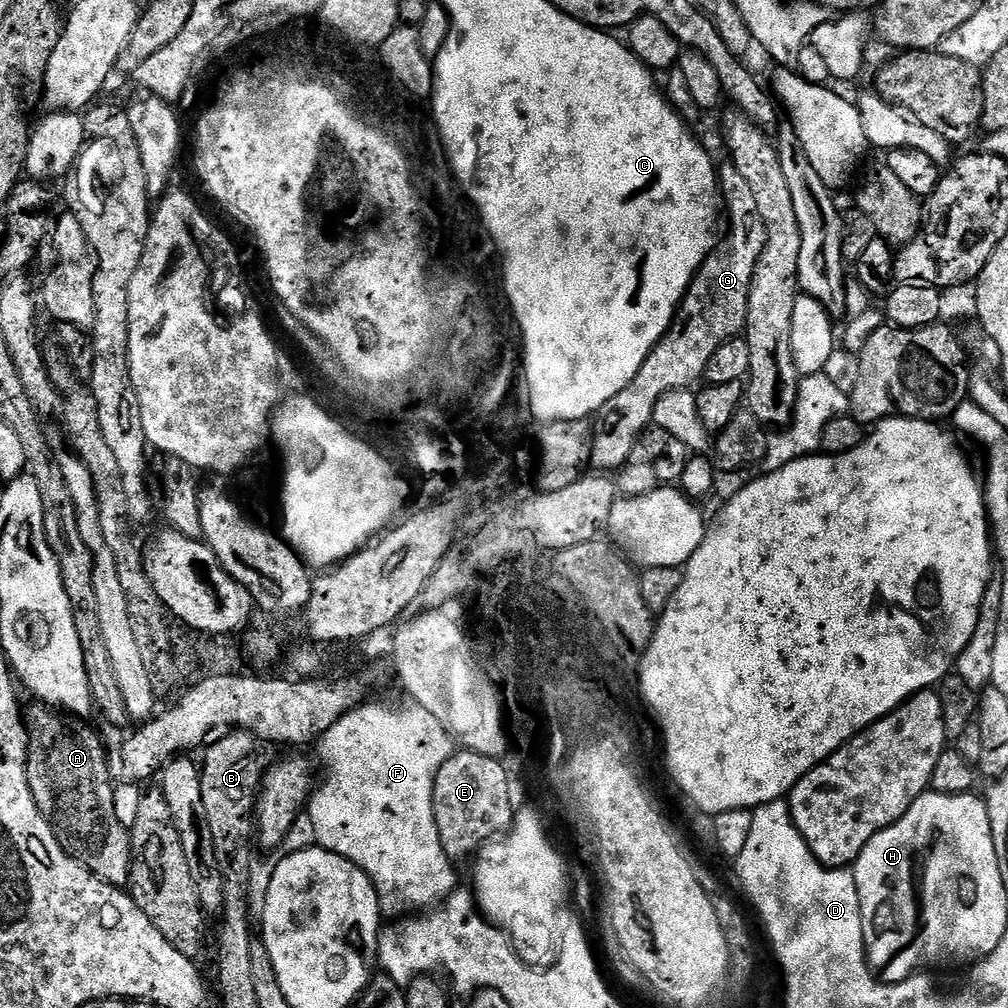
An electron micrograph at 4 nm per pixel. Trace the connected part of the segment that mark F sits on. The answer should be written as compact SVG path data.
M365 702L360 707L348 712L326 734L320 737L318 749L320 748L320 764L324 767L324 781L319 781L318 787L313 791L307 805L306 814L314 822L314 834L316 835L316 844L325 848L328 852L338 854L354 866L358 866L370 878L374 890L380 899L380 910L388 918L404 918L409 914L419 913L421 910L431 909L433 906L441 903L444 897L448 896L458 884L456 881L456 872L453 861L448 859L448 855L442 850L442 842L438 838L438 826L434 818L434 782L442 762L446 762L452 756L454 751L454 741L450 734L442 728L437 718L434 718L429 711L424 710L420 704L407 702L401 708L391 708L388 704L371 704Z

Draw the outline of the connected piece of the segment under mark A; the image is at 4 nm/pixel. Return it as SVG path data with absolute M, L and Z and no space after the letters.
M44 706L27 709L28 725L28 761L26 762L26 778L30 786L30 794L34 794L34 802L38 802L38 810L52 824L58 842L80 864L92 871L94 876L102 878L108 884L127 885L128 874L132 865L132 842L129 829L118 822L114 810L114 794L116 789L108 768L108 754L103 741L92 732L72 732L59 720L55 711Z

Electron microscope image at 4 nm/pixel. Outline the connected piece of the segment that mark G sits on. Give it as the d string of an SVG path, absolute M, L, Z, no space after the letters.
M731 162L721 163L718 168L718 179L720 182L720 195L722 197L722 208L726 213L726 224L728 220L728 233L723 233L722 239L709 252L708 257L702 262L702 266L696 272L696 277L690 282L690 286L680 299L680 305L672 315L672 321L664 337L650 350L646 362L638 370L638 374L626 387L618 390L610 402L606 402L600 408L599 419L604 419L604 429L595 433L590 445L590 464L592 462L596 470L603 470L612 474L621 468L630 457L636 444L641 443L642 437L649 431L652 424L652 415L656 400L662 398L675 388L693 387L692 383L703 377L706 370L706 362L727 340L735 340L741 335L746 326L746 310L748 309L748 298L750 296L750 278L754 278L754 266L758 260L758 254L764 245L764 223L758 214L758 205L754 194L750 191L750 185L746 178L738 174L738 170Z

